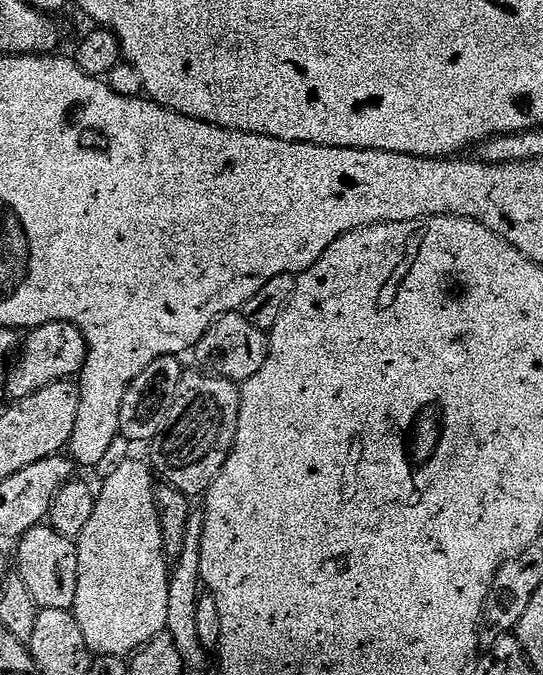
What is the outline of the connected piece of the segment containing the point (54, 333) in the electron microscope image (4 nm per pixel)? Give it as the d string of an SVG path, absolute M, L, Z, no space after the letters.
M51 320L48 324L31 329L23 337L15 357L16 365L8 372L8 381L4 384L4 392L9 396L7 399L15 402L59 380L79 377L87 353L88 347L82 330L70 322Z

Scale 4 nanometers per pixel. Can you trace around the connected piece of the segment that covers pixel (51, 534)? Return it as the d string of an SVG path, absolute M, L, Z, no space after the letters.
M51 526L31 528L18 541L20 568L18 574L30 586L34 602L39 609L71 610L78 590L78 558L76 545L71 539L58 534Z

